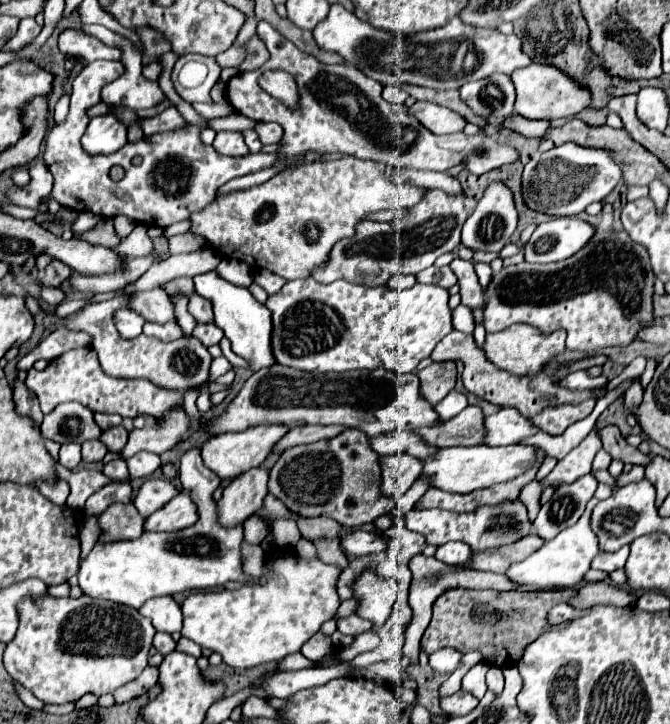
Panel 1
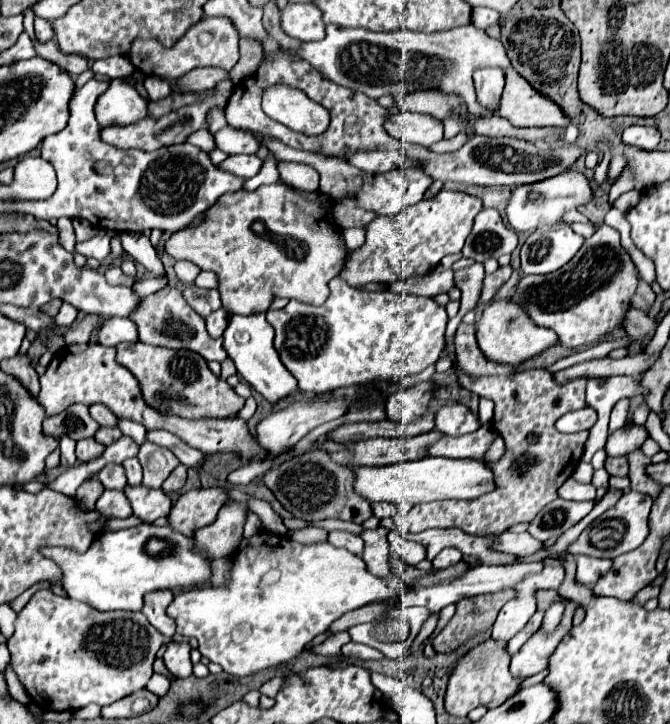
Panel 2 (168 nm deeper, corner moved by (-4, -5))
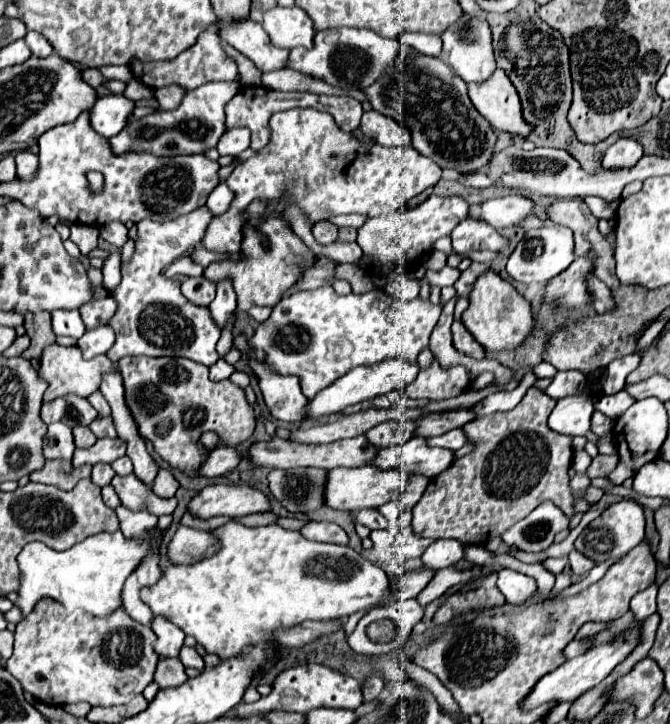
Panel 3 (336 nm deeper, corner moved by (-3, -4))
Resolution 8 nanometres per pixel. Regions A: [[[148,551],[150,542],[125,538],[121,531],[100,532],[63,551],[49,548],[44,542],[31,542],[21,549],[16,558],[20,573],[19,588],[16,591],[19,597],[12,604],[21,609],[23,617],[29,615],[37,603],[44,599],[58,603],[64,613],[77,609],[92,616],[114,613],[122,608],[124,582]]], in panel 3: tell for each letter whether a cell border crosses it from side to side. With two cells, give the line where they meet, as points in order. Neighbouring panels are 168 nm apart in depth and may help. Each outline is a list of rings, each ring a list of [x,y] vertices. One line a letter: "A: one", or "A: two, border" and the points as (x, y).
A: one

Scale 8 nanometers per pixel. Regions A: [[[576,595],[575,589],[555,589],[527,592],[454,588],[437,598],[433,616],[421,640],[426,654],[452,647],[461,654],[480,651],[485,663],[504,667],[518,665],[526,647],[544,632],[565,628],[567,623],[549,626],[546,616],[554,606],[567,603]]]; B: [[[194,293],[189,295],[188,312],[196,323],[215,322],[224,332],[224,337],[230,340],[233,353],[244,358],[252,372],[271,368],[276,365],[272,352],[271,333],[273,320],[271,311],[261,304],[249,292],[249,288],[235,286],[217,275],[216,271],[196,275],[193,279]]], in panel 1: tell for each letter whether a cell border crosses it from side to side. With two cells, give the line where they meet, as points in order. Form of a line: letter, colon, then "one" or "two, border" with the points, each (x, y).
A: one
B: two, border (194, 291), (205, 297), (212, 304), (213, 321)

